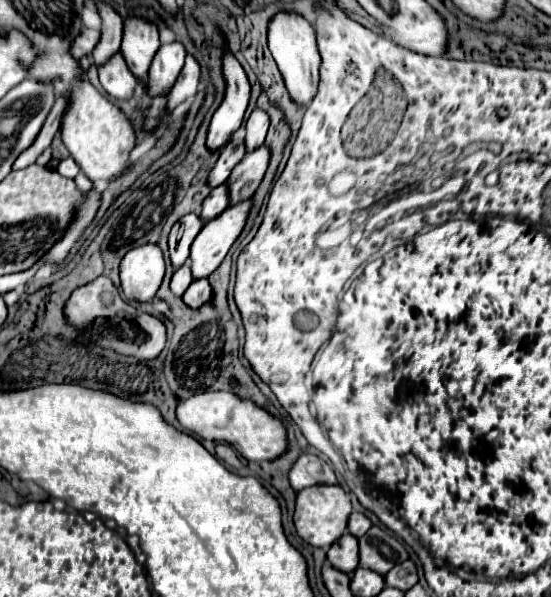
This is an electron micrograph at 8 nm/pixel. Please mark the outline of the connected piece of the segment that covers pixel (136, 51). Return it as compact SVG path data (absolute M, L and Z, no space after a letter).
M127 16L123 20L121 52L135 76L145 76L149 72L151 60L157 50L159 50L157 26L141 16Z

